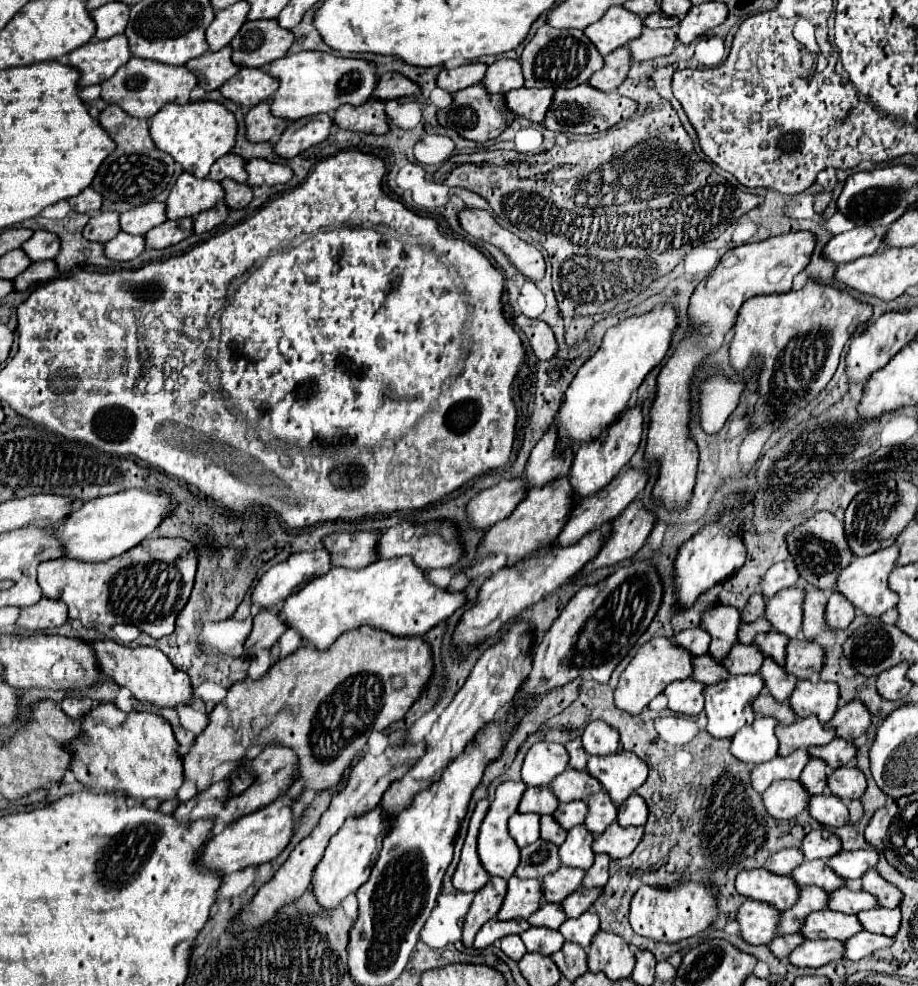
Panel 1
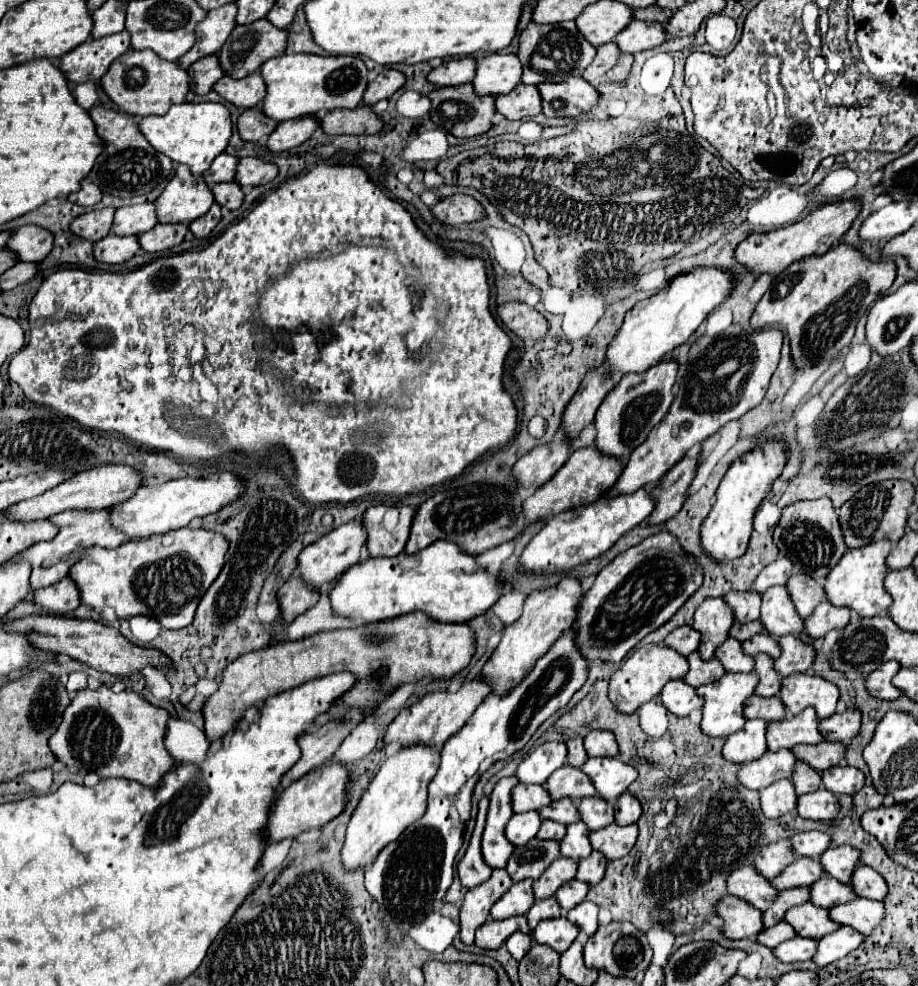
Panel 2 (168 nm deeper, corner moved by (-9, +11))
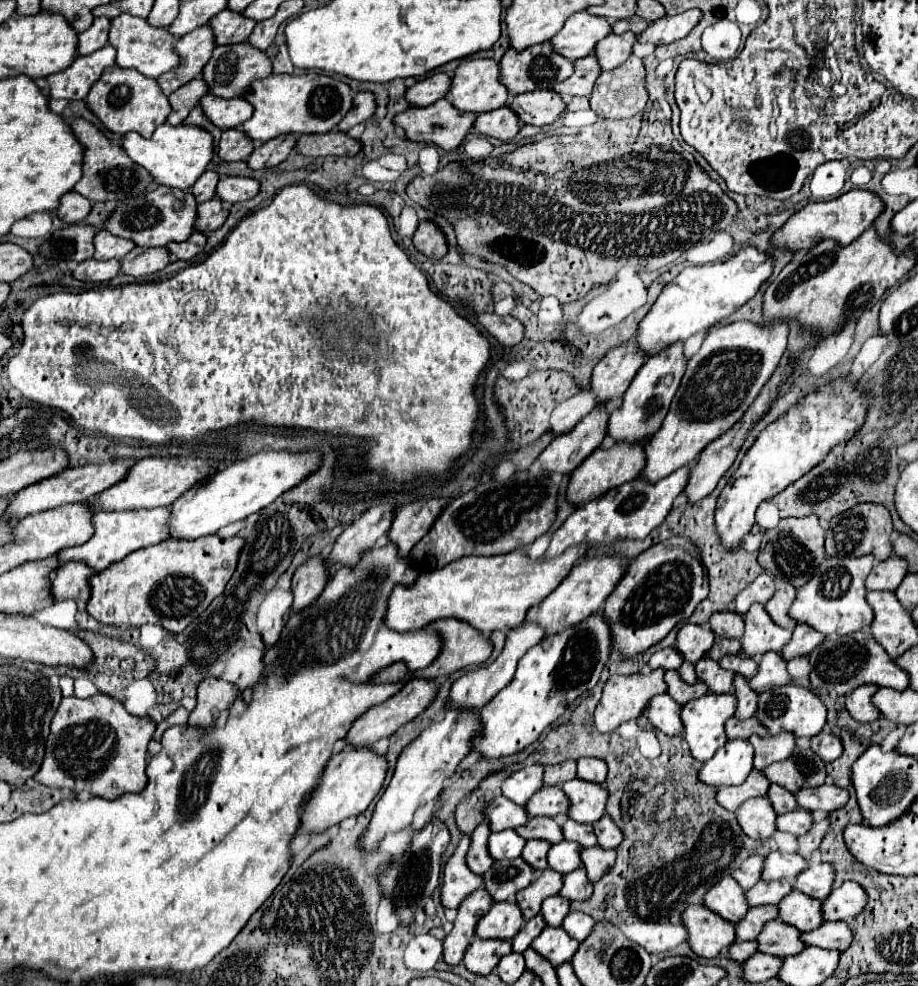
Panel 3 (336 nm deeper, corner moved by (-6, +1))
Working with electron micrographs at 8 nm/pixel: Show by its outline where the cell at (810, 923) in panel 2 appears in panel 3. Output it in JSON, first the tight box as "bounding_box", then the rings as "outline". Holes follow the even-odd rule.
{"bounding_box":[758,921,804,957],"outline":[[[768,921],[764,929],[760,931],[758,951],[776,955],[776,957],[788,957],[796,955],[804,949],[804,943],[800,941],[800,931],[792,929],[792,925],[784,925],[782,921]]]}

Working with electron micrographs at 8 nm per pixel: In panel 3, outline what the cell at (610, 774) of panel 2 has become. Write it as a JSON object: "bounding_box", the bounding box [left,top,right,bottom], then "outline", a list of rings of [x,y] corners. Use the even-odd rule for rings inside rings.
{"bounding_box":[562,779,608,825],"outline":[[[572,779],[562,785],[562,791],[566,793],[570,801],[568,817],[572,821],[592,825],[602,817],[606,799],[608,799],[608,791],[604,785],[594,785],[588,781]]]}

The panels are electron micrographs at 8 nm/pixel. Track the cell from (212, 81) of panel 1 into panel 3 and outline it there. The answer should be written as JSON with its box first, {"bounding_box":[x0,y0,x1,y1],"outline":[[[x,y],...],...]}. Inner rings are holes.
{"bounding_box":[166,77,208,125],"outline":[[[200,77],[198,79],[192,79],[188,85],[176,89],[168,97],[170,107],[172,107],[172,113],[168,115],[168,121],[166,123],[180,125],[186,119],[186,115],[198,105],[198,101],[200,101],[200,97],[204,93],[208,93],[208,87],[204,85],[204,79],[200,79]]]}

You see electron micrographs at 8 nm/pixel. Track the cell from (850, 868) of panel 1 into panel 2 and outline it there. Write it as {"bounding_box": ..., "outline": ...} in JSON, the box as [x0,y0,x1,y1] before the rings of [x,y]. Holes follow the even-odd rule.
{"bounding_box":[821,845,859,883],"outline":[[[831,845],[823,855],[821,855],[821,865],[827,875],[839,879],[841,883],[849,883],[855,867],[859,865],[859,851],[855,847],[847,845]]]}

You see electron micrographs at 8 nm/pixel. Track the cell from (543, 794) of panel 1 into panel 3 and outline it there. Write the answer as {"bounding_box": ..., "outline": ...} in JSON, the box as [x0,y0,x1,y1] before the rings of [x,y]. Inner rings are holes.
{"bounding_box":[484,797,528,831],"outline":[[[496,797],[494,801],[490,801],[488,809],[484,811],[484,817],[490,825],[490,831],[516,829],[516,827],[528,823],[526,809],[508,801],[506,797]]]}

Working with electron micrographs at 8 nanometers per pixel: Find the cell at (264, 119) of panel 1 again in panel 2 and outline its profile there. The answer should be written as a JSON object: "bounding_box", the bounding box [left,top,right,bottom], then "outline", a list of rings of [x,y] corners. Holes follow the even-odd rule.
{"bounding_box":[237,107,277,143],"outline":[[[259,107],[245,109],[243,115],[237,121],[237,129],[243,141],[253,141],[253,143],[263,143],[273,131],[277,123],[275,119],[267,119]]]}

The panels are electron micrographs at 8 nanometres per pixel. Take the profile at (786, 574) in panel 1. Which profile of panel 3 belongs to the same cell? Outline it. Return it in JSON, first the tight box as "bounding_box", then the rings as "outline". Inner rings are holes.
{"bounding_box":[730,573,774,615],"outline":[[[762,573],[744,591],[740,591],[740,595],[736,595],[736,599],[730,605],[730,611],[744,615],[752,603],[764,603],[772,597],[772,593],[774,593],[774,581],[770,575]]]}

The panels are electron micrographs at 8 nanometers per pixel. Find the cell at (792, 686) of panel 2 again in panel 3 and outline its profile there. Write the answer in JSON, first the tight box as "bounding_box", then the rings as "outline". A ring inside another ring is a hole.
{"bounding_box":[756,683,826,737],"outline":[[[788,683],[788,685],[760,693],[756,719],[768,729],[770,735],[778,735],[780,731],[788,731],[794,737],[814,737],[826,725],[826,707],[810,689]]]}

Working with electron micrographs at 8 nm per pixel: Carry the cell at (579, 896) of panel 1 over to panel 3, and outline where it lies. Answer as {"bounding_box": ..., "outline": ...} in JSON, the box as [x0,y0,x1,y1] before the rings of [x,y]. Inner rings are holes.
{"bounding_box":[542,895,570,927],"outline":[[[552,895],[542,901],[542,915],[546,925],[550,927],[560,927],[568,911],[570,911],[570,901],[562,899],[560,895]]]}

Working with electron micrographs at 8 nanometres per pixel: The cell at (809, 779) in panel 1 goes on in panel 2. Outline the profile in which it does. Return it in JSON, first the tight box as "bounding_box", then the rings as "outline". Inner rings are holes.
{"bounding_box":[793,763,821,795],"outline":[[[797,763],[795,773],[793,773],[793,785],[795,785],[797,795],[817,791],[821,787],[819,775],[821,775],[821,771],[815,771],[813,767],[807,767],[807,763]]]}

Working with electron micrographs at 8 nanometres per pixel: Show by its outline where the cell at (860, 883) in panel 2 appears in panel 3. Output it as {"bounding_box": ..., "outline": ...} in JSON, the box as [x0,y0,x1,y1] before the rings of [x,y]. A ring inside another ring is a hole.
{"bounding_box":[822,881,866,921],"outline":[[[846,881],[834,889],[822,903],[824,921],[850,921],[866,905],[866,891],[858,883]]]}

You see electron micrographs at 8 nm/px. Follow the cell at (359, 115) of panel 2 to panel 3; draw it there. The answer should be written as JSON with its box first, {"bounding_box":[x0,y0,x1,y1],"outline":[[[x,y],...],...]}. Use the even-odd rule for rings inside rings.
{"bounding_box":[296,131,360,157],"outline":[[[330,131],[322,135],[304,135],[296,141],[296,151],[306,157],[352,157],[360,151],[360,141],[346,137],[342,131]]]}

